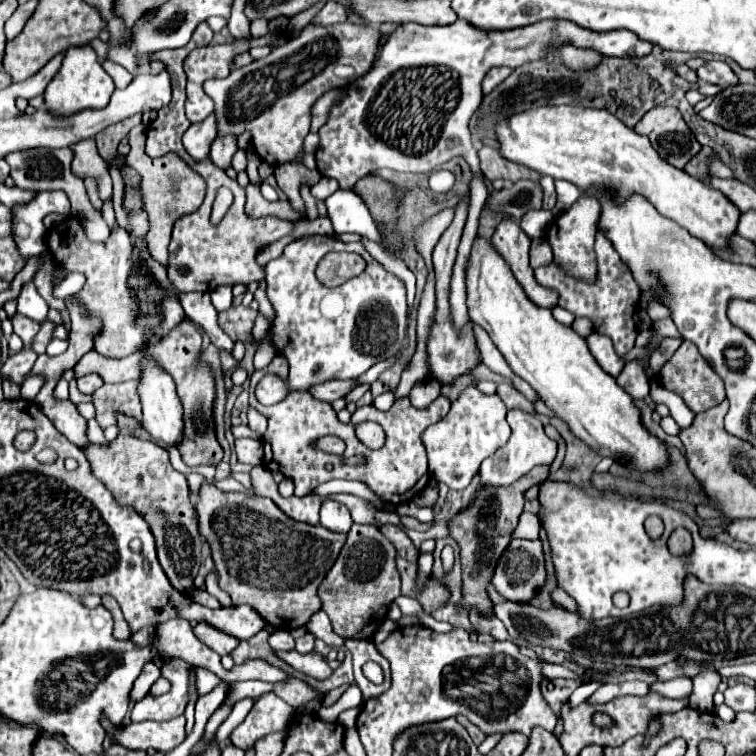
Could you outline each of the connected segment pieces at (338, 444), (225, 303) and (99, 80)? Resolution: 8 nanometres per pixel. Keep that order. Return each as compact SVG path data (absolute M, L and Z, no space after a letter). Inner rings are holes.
M336 436L322 437L315 443L315 446L326 453L336 455L342 455L345 450L345 443Z
M224 286L224 288L216 288L210 292L212 296L212 304L218 312L228 310L232 306L232 286Z
M86 44L86 46L70 46L66 50L58 74L52 78L52 82L48 84L48 88L44 92L44 100L46 100L46 106L52 114L68 116L68 114L76 114L86 108L106 106L112 92L114 92L112 78L106 74L102 64L98 62L94 48Z

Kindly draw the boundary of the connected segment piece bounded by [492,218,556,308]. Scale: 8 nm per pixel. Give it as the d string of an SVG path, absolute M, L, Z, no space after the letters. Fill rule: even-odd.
M502 220L492 236L492 242L496 250L504 256L504 260L510 264L510 270L514 272L516 280L522 284L528 298L544 308L552 308L556 304L556 292L540 288L534 280L534 270L528 264L528 250L530 250L530 238L514 220Z

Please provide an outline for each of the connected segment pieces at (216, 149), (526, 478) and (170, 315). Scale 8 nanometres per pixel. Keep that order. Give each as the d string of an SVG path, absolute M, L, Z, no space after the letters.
M224 136L224 138L216 138L212 144L212 152L210 152L210 160L216 168L220 170L228 170L232 166L232 156L236 152L236 136Z
M536 466L532 472L524 474L520 480L516 480L510 486L478 486L472 504L462 510L452 522L450 522L450 534L460 544L462 550L462 600L458 604L458 610L478 610L482 618L492 618L492 600L488 596L488 586L494 576L496 564L500 556L506 552L506 548L512 542L512 532L518 526L518 518L522 514L522 496L524 492L544 482L550 476L550 466Z
M164 290L164 324L160 326L160 332L156 332L156 336L166 336L176 324L180 324L180 320L184 320L184 312L178 298Z

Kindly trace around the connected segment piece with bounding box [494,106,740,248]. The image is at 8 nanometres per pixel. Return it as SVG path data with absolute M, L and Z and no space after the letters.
M544 106L544 108L532 108L526 112L512 114L504 120L500 120L494 128L496 140L500 146L500 156L522 164L530 170L536 170L540 174L552 176L556 180L568 180L576 184L582 192L590 186L606 186L614 190L620 196L628 196L628 192L640 192L648 198L648 202L654 204L654 208L674 220L678 226L686 228L692 236L700 238L702 242L714 246L714 248L726 248L728 238L734 234L740 210L722 194L716 192L712 186L702 184L700 180L688 176L684 170L668 166L652 148L648 136L636 134L632 128L628 128L622 120L618 120L612 112L606 108L584 108L584 106Z

